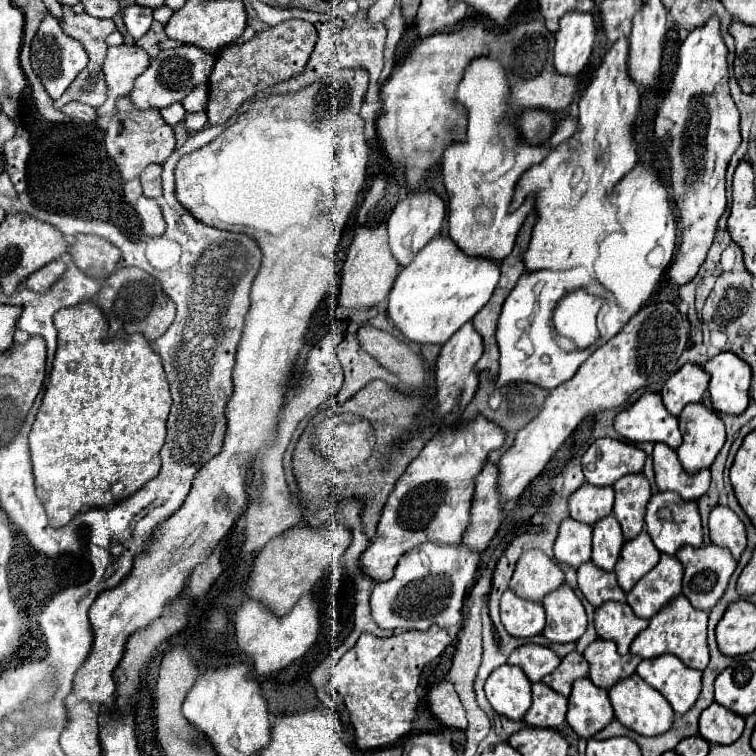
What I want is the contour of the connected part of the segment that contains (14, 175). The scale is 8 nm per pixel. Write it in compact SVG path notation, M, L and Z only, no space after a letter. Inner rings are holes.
M20 126L16 130L16 136L4 144L4 156L6 156L6 172L10 174L14 188L22 192L26 188L26 162L30 156L30 136Z

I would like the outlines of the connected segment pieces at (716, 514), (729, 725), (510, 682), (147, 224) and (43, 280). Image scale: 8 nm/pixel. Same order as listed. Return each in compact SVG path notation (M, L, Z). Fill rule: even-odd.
M718 504L710 512L708 526L710 526L710 540L720 548L728 548L732 558L738 560L746 550L746 530L742 520L728 506Z
M708 706L700 716L700 736L710 744L728 746L740 738L744 730L744 718L732 714L732 710L724 710L722 706Z
M504 664L496 668L484 690L492 708L508 720L522 720L530 708L530 682L518 666Z
M142 196L136 202L136 212L138 212L140 220L142 220L142 232L146 236L160 236L160 234L164 234L166 222L164 222L160 206L152 198Z
M54 260L50 264L46 264L44 268L36 270L34 274L28 276L28 280L24 282L28 290L34 290L34 292L44 292L48 290L58 278L60 274L66 270L66 262L64 260Z

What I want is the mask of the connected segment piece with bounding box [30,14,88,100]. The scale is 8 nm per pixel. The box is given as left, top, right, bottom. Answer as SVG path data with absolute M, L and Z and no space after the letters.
M46 14L32 40L30 62L32 62L34 72L40 76L46 92L50 94L50 98L56 100L70 86L70 82L76 78L76 74L80 74L80 70L84 70L84 66L88 64L88 54L80 46L80 42L76 42L74 38L70 38L62 32L62 28L58 26L58 20L52 14Z

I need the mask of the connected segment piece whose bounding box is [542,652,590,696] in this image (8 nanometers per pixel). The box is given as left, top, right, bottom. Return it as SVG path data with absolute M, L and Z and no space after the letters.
M570 652L568 656L562 658L560 666L556 672L548 674L548 678L544 678L542 682L548 684L552 690L556 690L562 696L570 696L572 684L580 678L586 678L590 672L590 664L586 662L586 658L578 652Z

